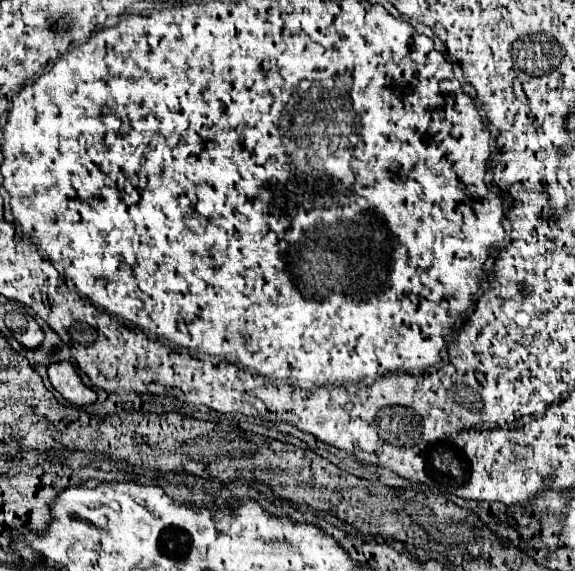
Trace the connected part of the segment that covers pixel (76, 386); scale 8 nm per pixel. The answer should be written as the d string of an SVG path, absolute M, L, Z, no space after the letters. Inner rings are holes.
M58 361L58 363L50 363L48 365L48 377L52 387L70 403L74 405L90 405L96 401L96 393L86 387L78 375L78 371L74 369L74 365L70 361Z

